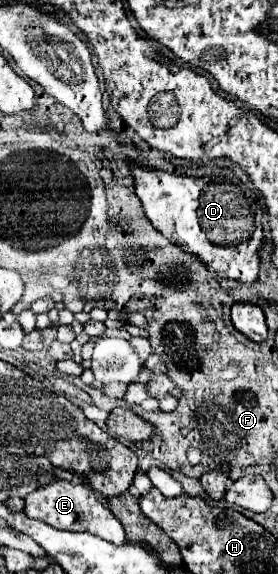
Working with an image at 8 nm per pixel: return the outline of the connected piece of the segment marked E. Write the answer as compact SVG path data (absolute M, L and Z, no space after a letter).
M66 480L52 482L52 484L32 492L30 496L26 496L24 512L30 518L42 520L54 528L90 532L90 534L100 536L104 540L110 540L114 544L122 544L126 538L124 528L120 526L120 520L112 514L112 510L106 506L106 502L94 490L88 490L86 484L82 486L82 484L74 484L74 482L66 482Z

